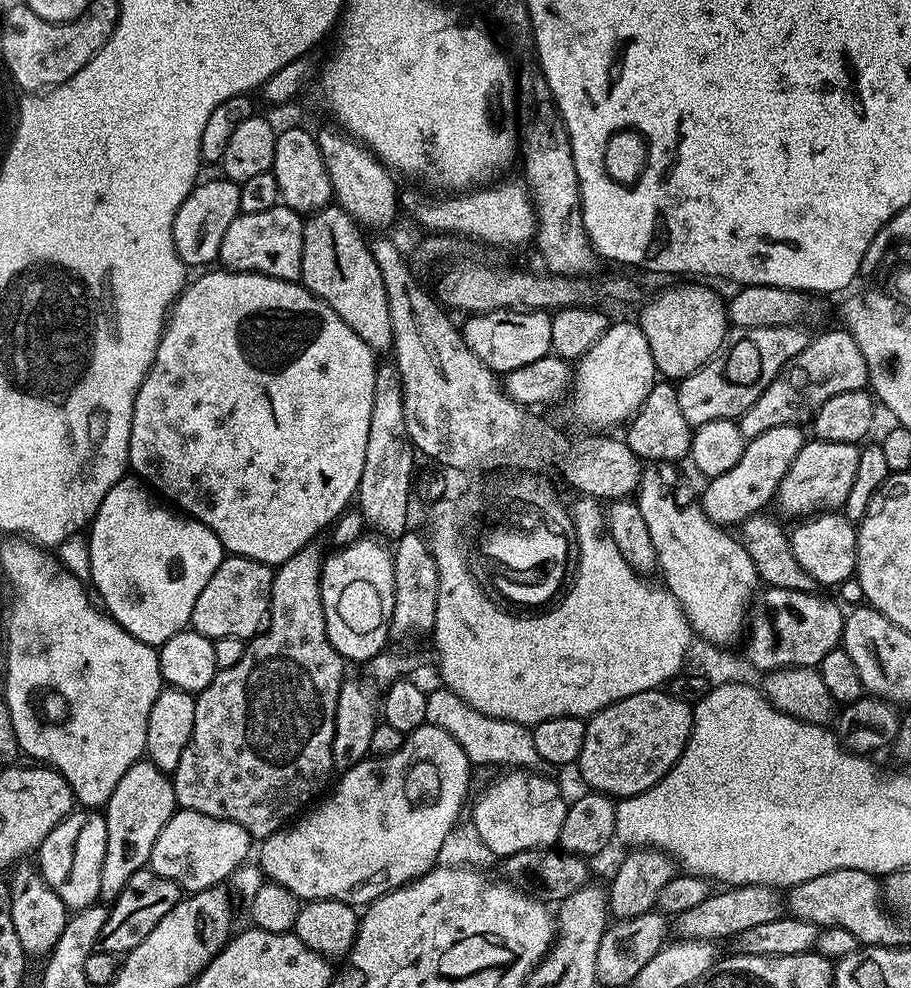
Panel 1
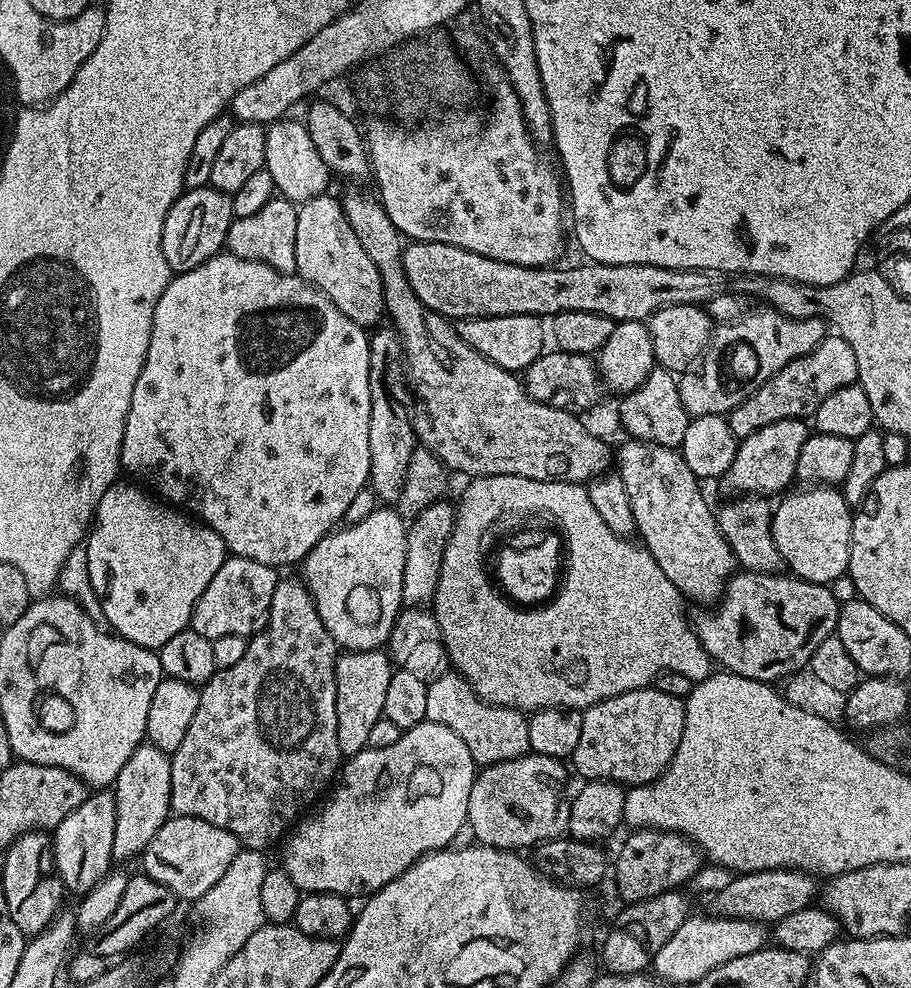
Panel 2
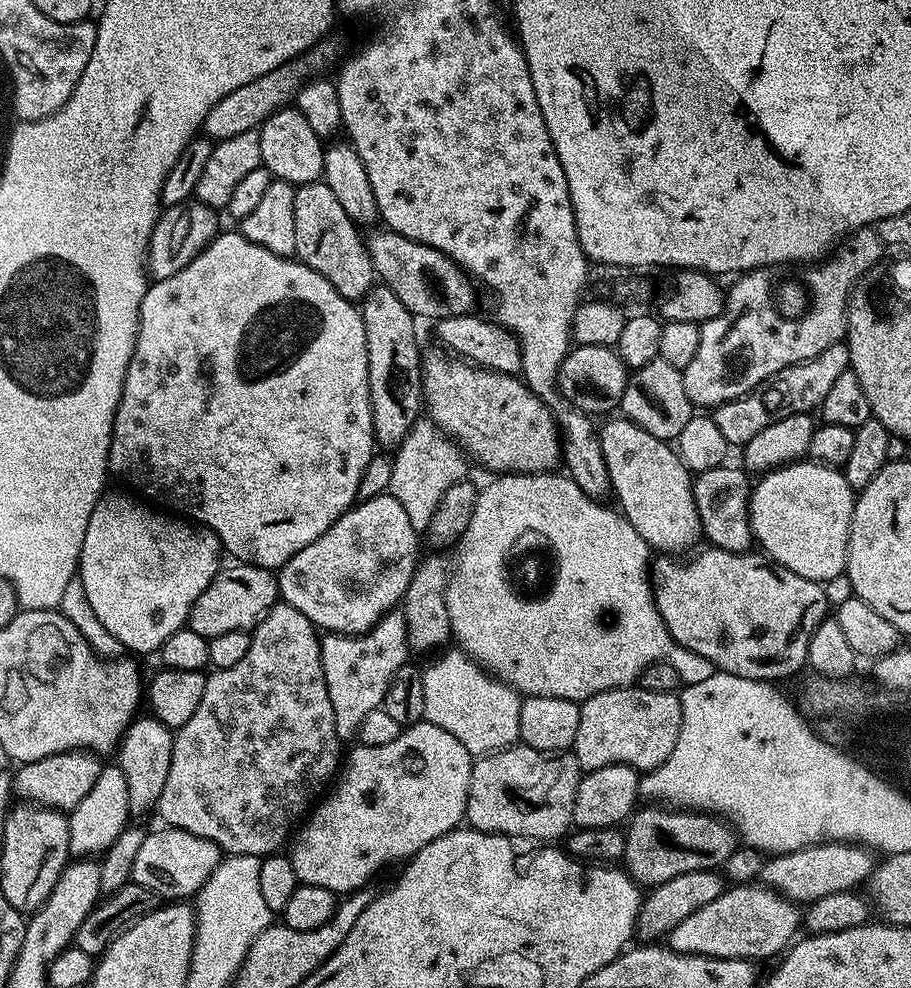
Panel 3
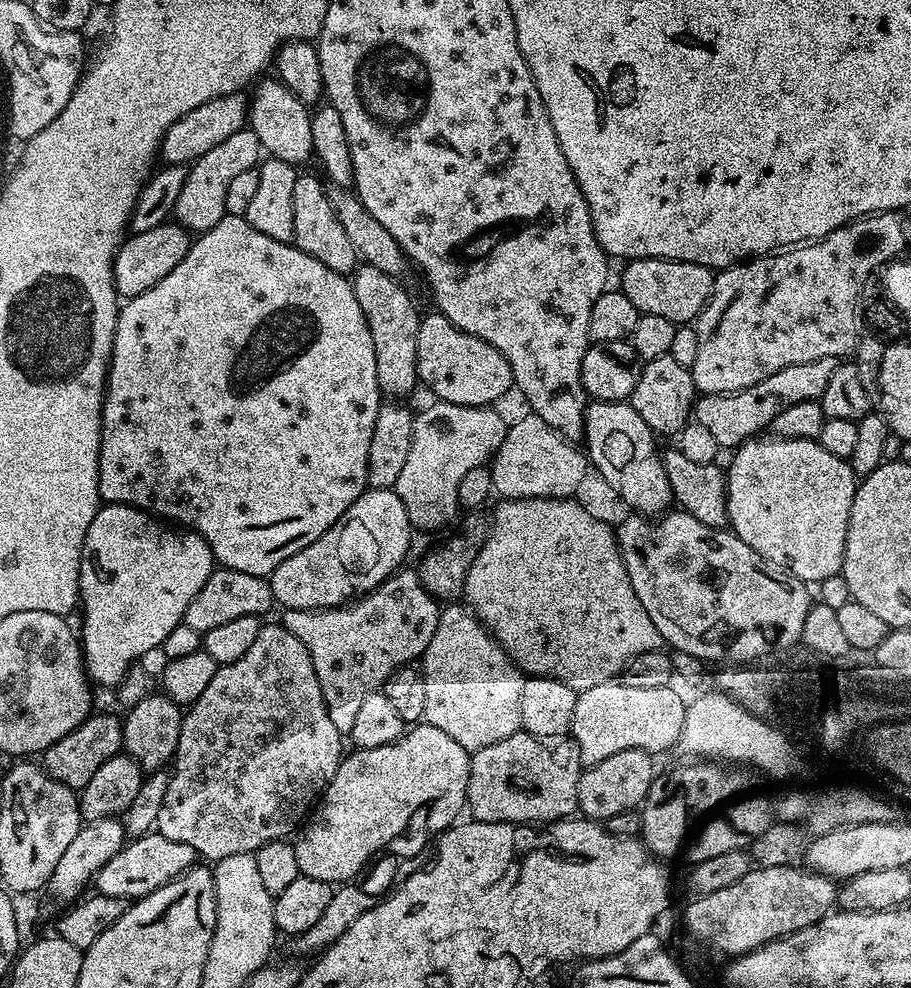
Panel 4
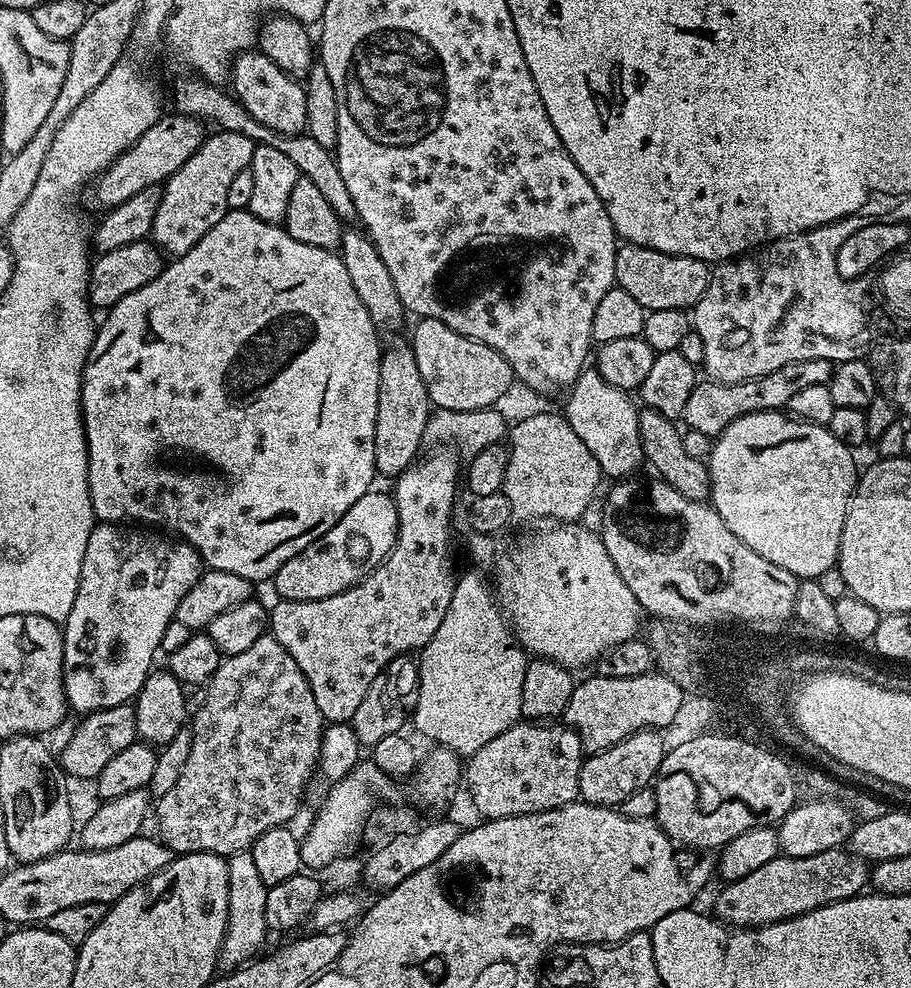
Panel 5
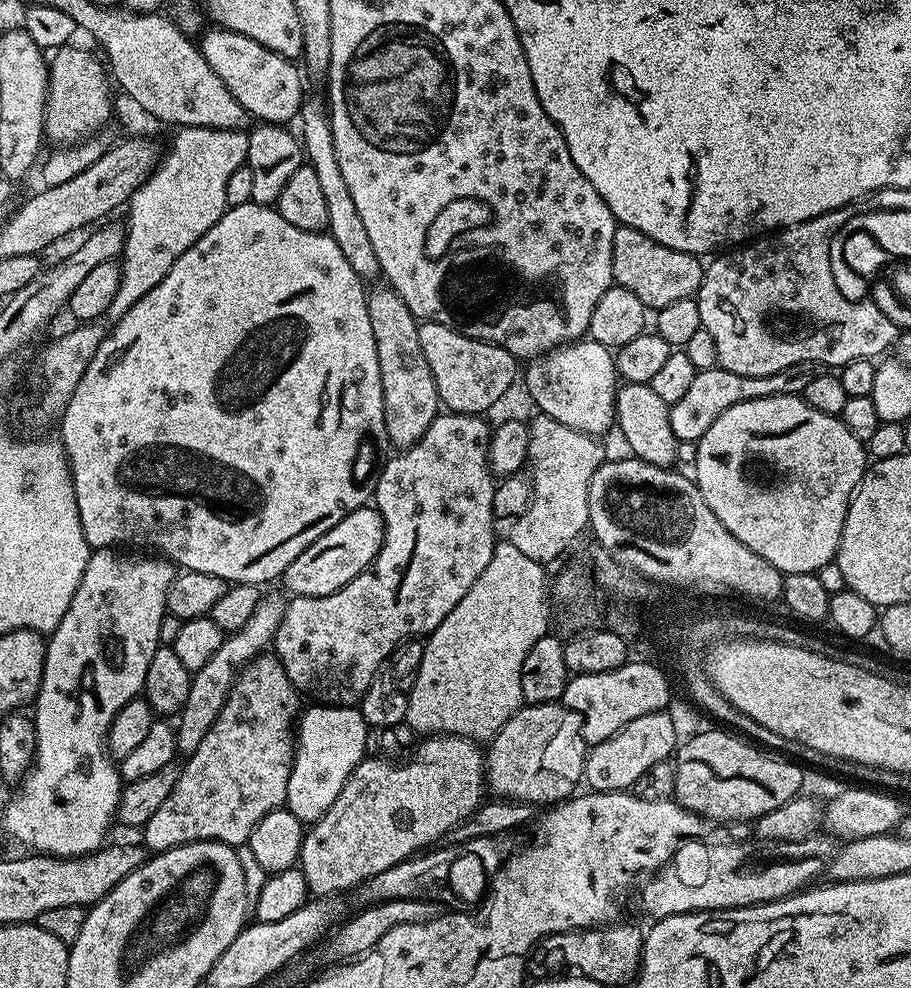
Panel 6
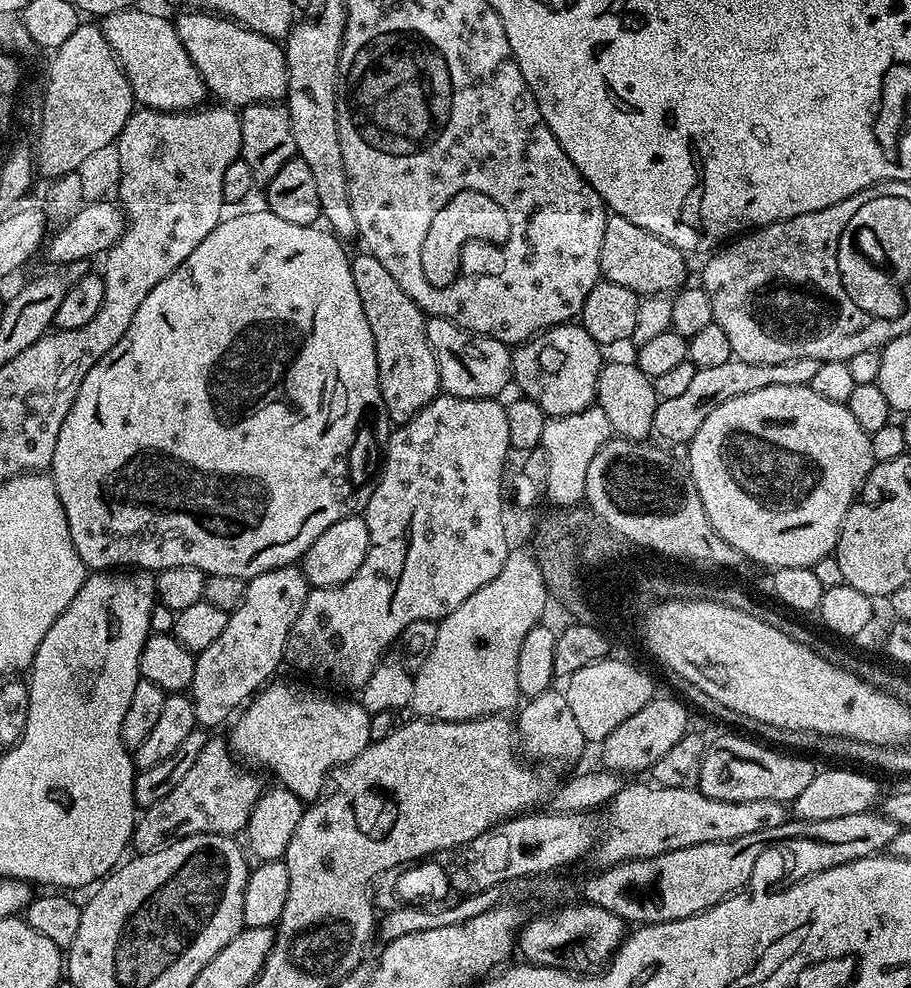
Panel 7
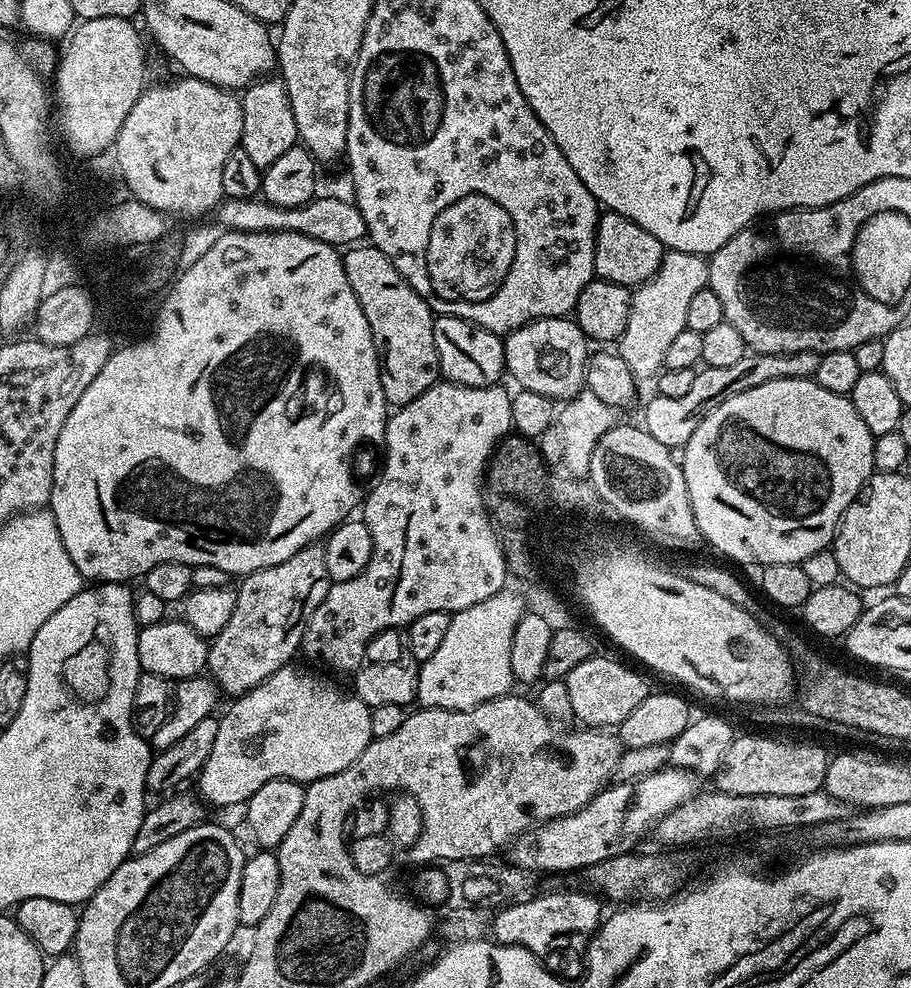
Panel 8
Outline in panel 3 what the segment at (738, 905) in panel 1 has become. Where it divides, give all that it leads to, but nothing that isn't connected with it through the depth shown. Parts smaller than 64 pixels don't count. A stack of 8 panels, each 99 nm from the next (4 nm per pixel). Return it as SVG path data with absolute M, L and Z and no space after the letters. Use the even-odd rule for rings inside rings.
M847 842L811 844L808 848L782 852L767 857L758 877L759 883L801 906L813 904L826 894L851 892L859 889L871 876L874 867L873 853L869 849Z

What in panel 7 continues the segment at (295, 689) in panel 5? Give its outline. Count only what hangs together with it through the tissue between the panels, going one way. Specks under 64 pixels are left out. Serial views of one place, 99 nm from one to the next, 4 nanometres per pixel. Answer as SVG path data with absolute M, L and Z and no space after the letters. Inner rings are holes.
M208 739L182 782L178 782L166 798L139 813L136 829L132 832L131 851L136 854L153 852L173 844L175 840L198 834L233 837L236 832L247 829L250 810L254 810L261 792L266 788L266 784L255 774L255 771L241 767L227 739Z

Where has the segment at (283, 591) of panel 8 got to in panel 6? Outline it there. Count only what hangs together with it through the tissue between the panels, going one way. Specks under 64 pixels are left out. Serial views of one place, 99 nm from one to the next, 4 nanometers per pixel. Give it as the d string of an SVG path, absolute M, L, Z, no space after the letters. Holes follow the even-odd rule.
M265 591L258 606L254 606L254 614L250 614L250 622L246 622L242 630L225 635L222 646L212 655L210 662L192 673L190 694L186 694L184 707L178 713L180 724L175 725L177 753L191 754L198 750L198 746L202 746L202 738L206 738L210 726L214 726L242 669L254 657L267 653L273 647L276 631L282 622L285 603L285 597L280 597L276 592Z

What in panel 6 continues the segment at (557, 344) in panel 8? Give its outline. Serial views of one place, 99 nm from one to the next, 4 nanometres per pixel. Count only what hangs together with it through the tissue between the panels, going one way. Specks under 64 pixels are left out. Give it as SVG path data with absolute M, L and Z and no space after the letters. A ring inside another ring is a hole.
M590 338L560 344L549 352L527 361L522 372L522 384L528 396L537 404L543 415L562 422L589 436L603 437L603 432L616 422L615 396L618 387L616 357L613 349L602 346Z

